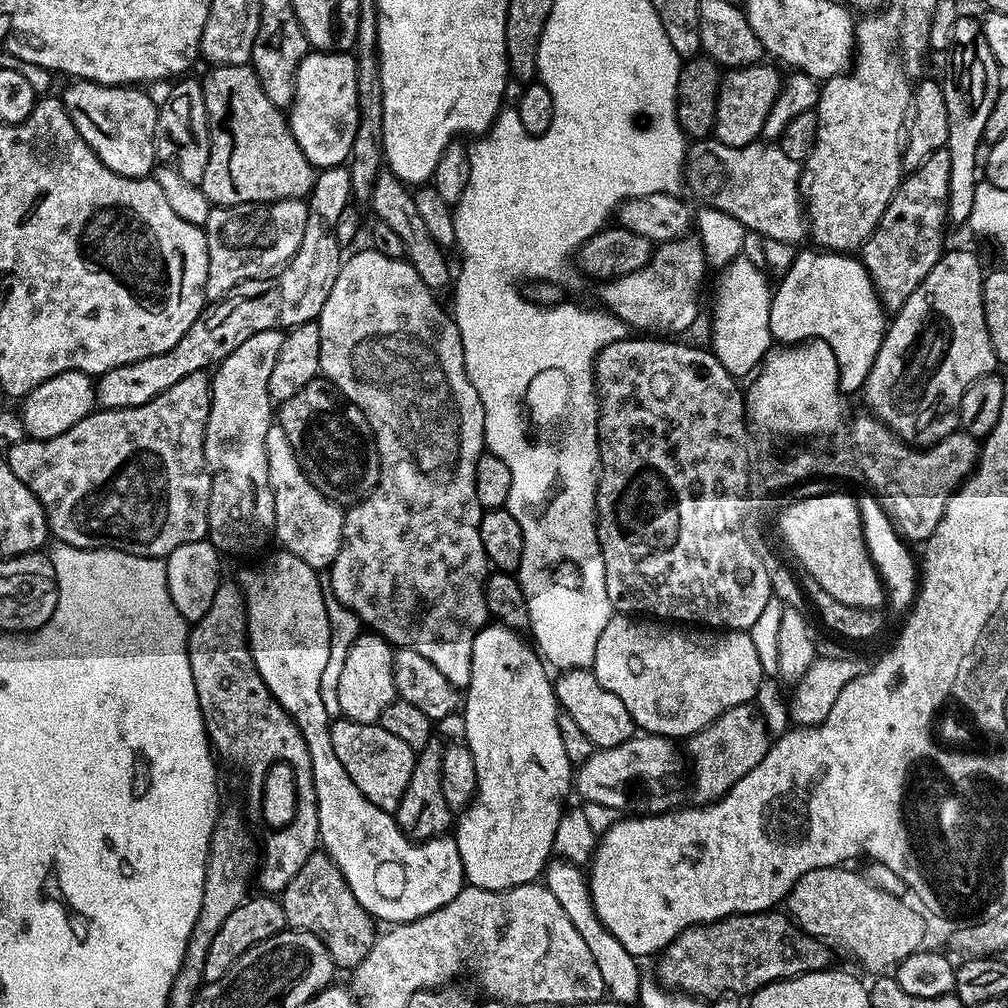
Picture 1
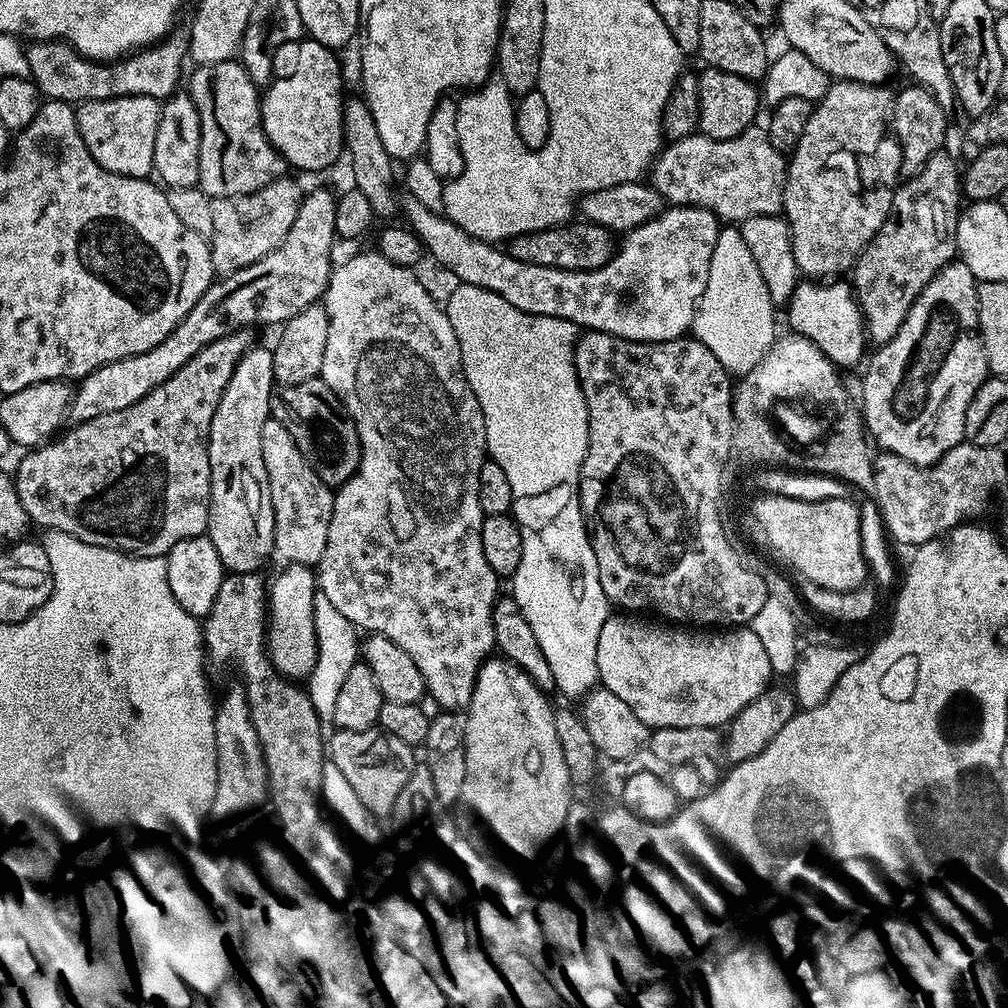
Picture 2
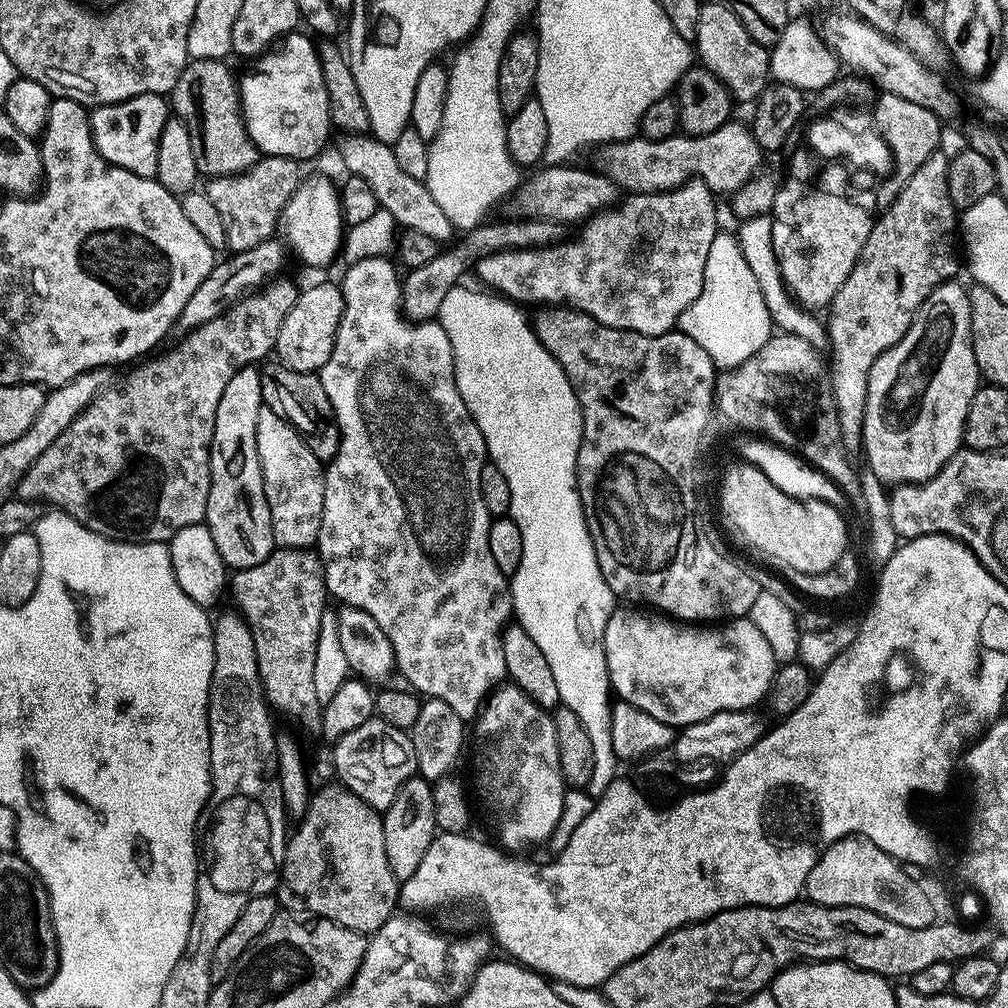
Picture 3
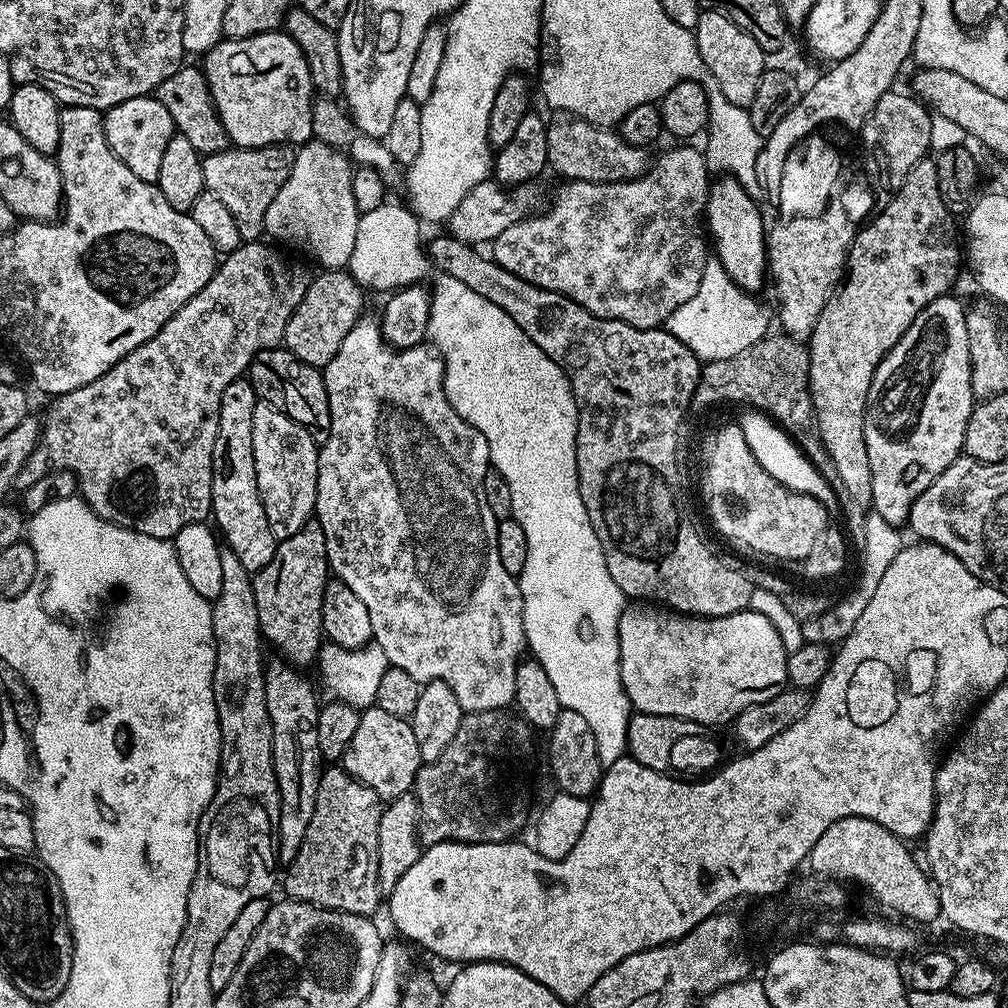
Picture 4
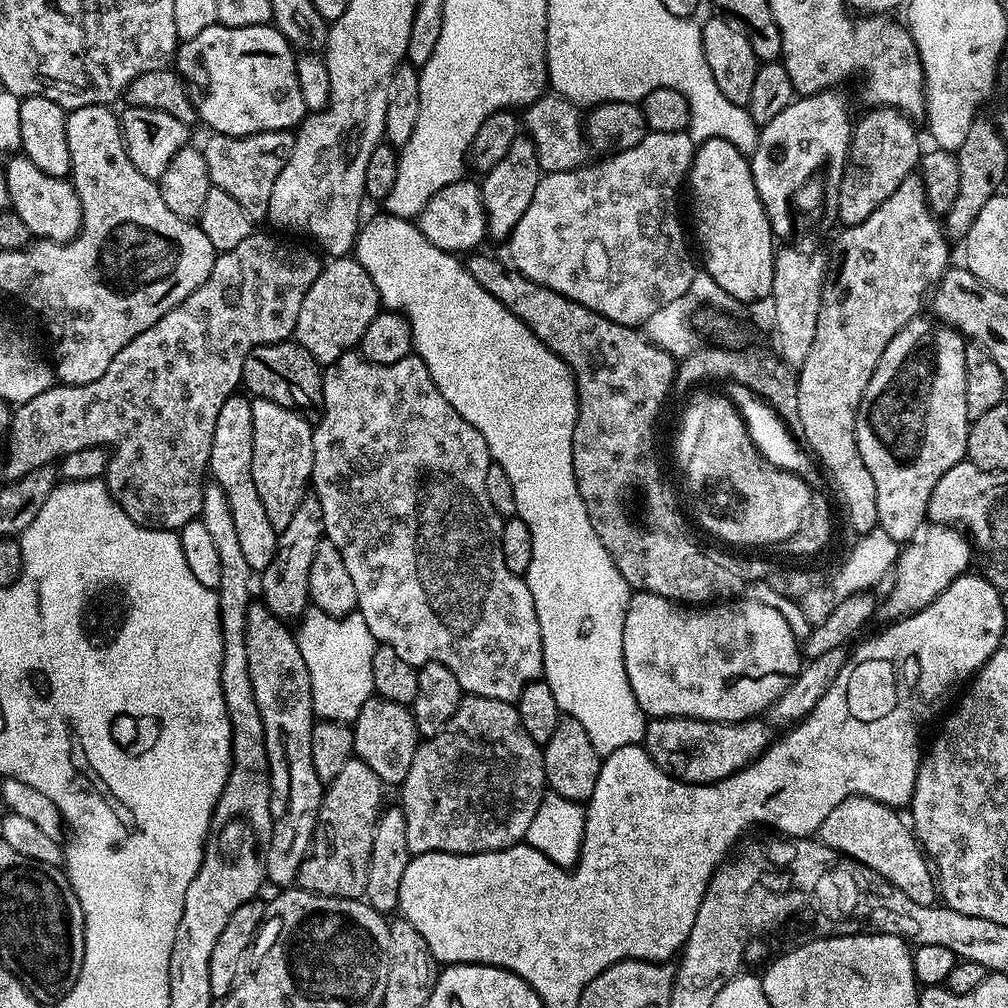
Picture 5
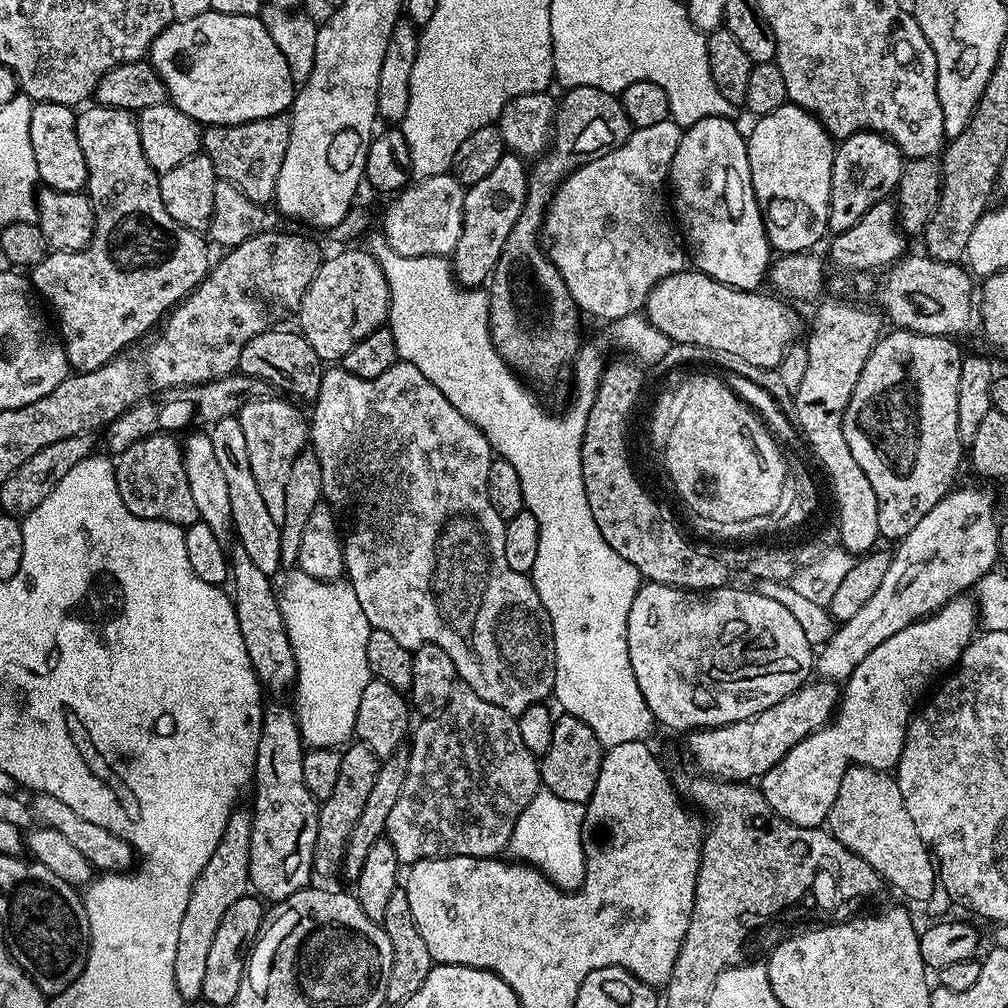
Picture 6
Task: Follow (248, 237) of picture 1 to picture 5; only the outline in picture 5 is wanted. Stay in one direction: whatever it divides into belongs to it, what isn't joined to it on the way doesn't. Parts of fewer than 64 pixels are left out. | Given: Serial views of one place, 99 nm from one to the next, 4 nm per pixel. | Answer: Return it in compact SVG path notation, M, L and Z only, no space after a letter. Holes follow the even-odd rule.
M266 130L249 136L212 134L209 137L202 144L202 151L206 158L206 170L210 170L212 186L226 190L226 194L237 200L238 206L246 210L253 222L263 221L268 214L274 182L278 182L278 174L282 174L286 162L290 162L290 154L294 154L295 131Z

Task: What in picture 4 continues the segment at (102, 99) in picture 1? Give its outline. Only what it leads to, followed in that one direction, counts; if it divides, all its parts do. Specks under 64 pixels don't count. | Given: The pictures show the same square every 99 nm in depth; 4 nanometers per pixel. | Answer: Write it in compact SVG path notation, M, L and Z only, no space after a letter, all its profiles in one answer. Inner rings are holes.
M149 94L130 98L107 109L103 118L104 133L110 150L114 150L114 154L118 154L118 158L126 162L126 166L130 166L130 171L138 174L142 182L155 184L158 170L162 166L162 153L166 150L170 138L177 135L176 124L170 118L170 110L166 110L166 106L162 106L162 102L158 102L155 95Z

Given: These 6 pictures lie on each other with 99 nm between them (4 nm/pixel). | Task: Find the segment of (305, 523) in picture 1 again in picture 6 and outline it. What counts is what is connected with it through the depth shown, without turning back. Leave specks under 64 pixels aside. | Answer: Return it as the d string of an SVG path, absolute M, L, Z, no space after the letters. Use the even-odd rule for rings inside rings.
M284 398L270 399L244 400L238 408L238 419L246 438L246 450L250 453L250 470L254 470L254 482L258 482L258 491L262 494L266 511L279 525L286 518L286 482L290 479L290 466L294 466L294 458L298 458L298 454L305 451L309 443L310 424L305 413L303 416L295 408L295 403Z

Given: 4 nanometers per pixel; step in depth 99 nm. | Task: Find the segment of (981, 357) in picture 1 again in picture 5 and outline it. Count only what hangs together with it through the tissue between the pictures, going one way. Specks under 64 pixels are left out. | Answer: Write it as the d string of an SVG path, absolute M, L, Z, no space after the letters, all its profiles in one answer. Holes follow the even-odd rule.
M924 319L912 320L890 338L890 346L882 350L882 358L856 411L858 454L862 454L866 470L870 470L870 478L874 478L874 490L878 490L878 527L886 530L886 534L901 546L921 535L930 494L934 494L938 478L968 455L970 421L966 410L966 341L956 329Z

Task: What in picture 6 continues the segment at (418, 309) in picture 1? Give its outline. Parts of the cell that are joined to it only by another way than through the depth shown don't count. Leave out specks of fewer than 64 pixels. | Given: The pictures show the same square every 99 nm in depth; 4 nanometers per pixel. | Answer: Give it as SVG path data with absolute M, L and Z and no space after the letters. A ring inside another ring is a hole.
M397 362L386 370L386 374L378 374L378 378L358 378L350 374L342 366L332 366L325 371L322 386L318 390L318 398L311 405L310 412L310 448L316 453L318 466L322 466L323 499L341 517L348 519L348 532L343 533L344 570L347 583L351 584L354 594L358 594L358 606L362 606L362 614L366 614L368 625L372 629L386 630L402 646L410 650L421 648L424 644L442 646L450 659L454 661L457 677L478 694L478 698L486 698L486 702L494 702L494 706L502 706L511 716L517 717L522 710L535 704L543 704L556 691L556 655L554 654L554 634L550 614L546 614L546 606L542 606L542 598L538 598L538 590L525 573L510 570L506 566L506 521L494 510L488 493L490 466L494 459L492 444L470 423L418 370L418 366Z

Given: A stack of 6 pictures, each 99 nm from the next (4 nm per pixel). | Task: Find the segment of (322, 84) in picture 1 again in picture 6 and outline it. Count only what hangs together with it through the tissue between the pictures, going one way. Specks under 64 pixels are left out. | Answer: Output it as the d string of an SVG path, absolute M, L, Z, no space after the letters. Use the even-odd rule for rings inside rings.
M209 10L198 14L198 18L173 19L154 38L150 63L162 78L172 105L182 110L182 114L190 114L201 126L245 124L258 118L283 116L291 109L298 91L298 85L290 78L290 66L282 58L282 50L278 50L259 16L235 16Z

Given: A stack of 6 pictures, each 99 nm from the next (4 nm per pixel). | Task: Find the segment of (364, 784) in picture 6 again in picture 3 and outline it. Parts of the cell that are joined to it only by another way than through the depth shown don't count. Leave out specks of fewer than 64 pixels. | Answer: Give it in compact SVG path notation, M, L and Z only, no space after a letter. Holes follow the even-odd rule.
M339 782L317 787L304 815L299 817L296 833L287 837L280 865L278 904L292 914L312 912L313 917L332 920L355 932L371 934L379 930L397 911L401 881L394 878L390 862L386 862L384 817Z

